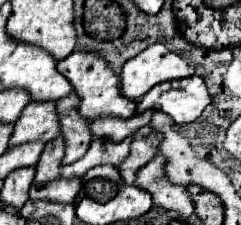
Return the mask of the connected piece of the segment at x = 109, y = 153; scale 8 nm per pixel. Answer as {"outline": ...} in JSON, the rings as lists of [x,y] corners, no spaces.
{"outline":[[[127,137],[121,143],[95,139],[95,141],[91,141],[91,147],[79,161],[61,167],[61,177],[83,177],[89,169],[93,169],[97,165],[117,167],[129,155],[129,143],[131,143],[131,137]]]}

